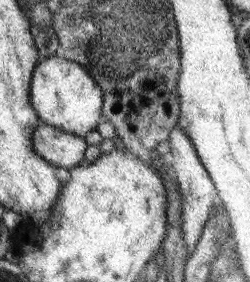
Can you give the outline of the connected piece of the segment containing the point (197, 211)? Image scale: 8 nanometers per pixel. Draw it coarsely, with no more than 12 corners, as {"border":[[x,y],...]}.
{"border":[[179,125],[168,140],[181,227],[195,251],[218,192]]}

